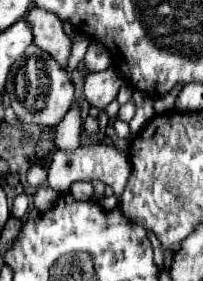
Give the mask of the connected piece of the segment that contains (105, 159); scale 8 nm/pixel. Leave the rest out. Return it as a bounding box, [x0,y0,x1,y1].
[48,143,131,205]

